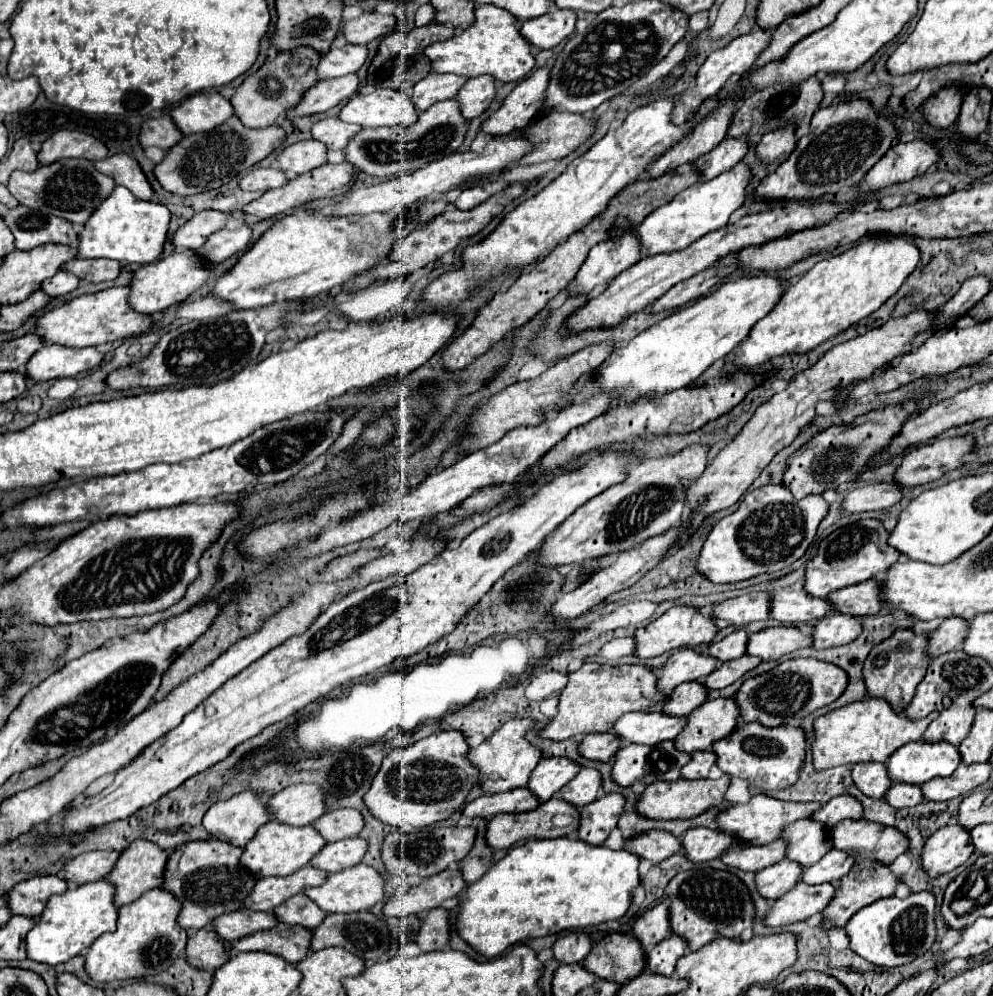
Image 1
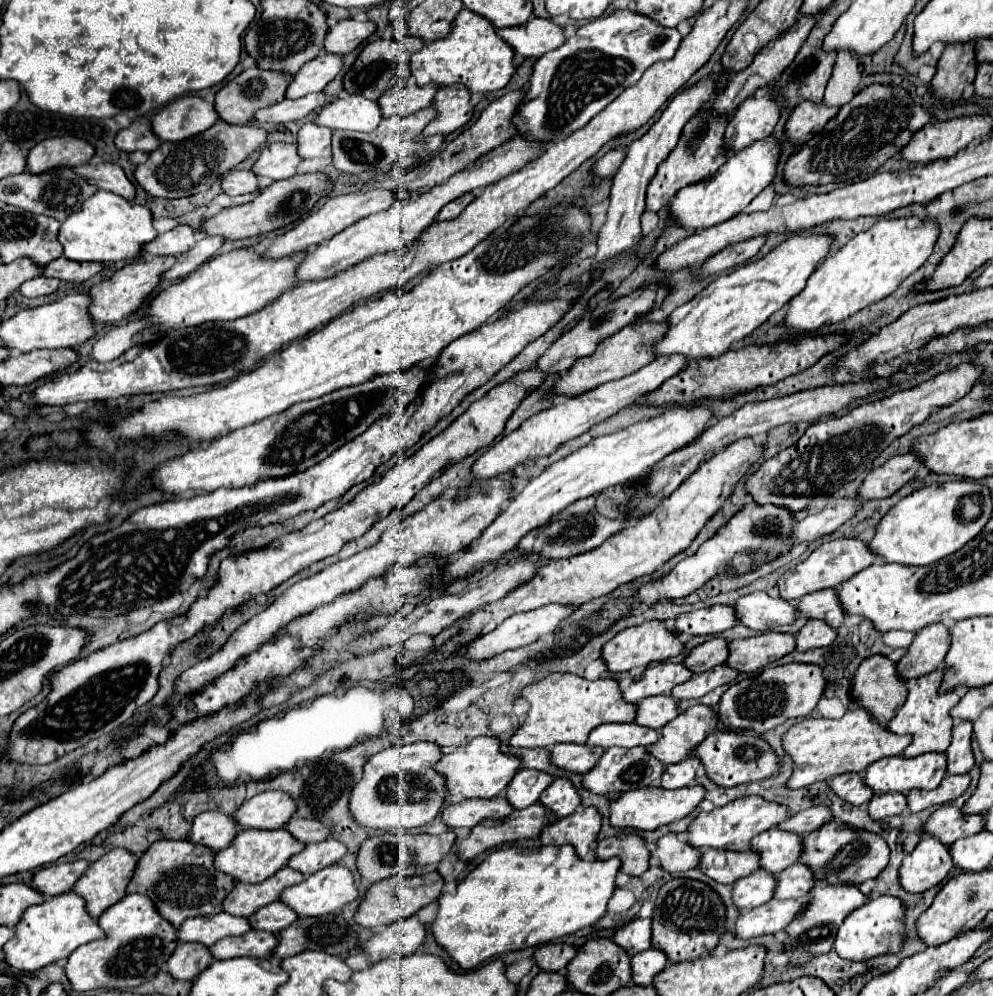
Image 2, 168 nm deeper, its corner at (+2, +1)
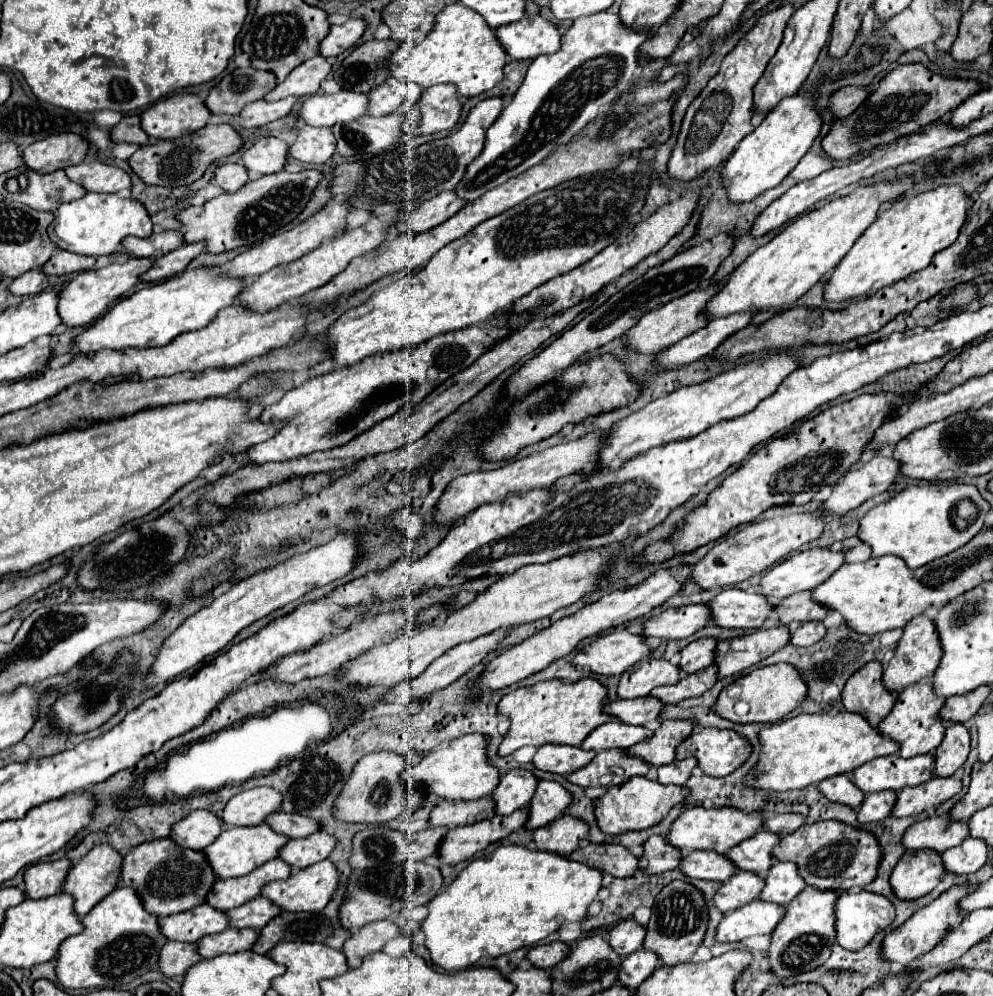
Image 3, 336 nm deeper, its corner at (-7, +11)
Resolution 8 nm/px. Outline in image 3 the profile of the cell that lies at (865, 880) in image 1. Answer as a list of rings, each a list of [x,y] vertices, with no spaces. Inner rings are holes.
[[[806,886],[788,906],[786,916],[772,932],[772,944],[768,948],[768,956],[772,960],[772,970],[784,978],[794,976],[798,972],[808,972],[822,966],[836,942],[836,924],[834,924],[834,908],[842,890],[818,890]]]

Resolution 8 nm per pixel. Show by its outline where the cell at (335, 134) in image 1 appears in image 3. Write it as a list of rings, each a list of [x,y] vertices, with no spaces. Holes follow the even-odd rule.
[[[302,126],[296,142],[290,146],[290,156],[300,162],[322,164],[336,152],[336,140],[332,128],[324,126]]]

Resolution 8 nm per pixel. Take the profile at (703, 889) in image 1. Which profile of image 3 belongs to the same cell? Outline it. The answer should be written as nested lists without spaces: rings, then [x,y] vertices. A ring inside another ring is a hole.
[[[672,880],[656,896],[652,918],[648,922],[648,932],[646,932],[646,948],[656,952],[662,964],[688,962],[698,950],[698,946],[704,942],[706,928],[708,928],[708,908],[704,894],[690,882]]]

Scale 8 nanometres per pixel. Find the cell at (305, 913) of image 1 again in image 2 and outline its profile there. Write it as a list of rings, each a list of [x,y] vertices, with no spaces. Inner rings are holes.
[[[271,902],[265,908],[259,908],[255,914],[251,914],[247,920],[251,928],[277,934],[283,928],[291,926],[297,920],[297,914],[293,914],[293,910],[289,910],[289,906],[285,906],[283,902]]]

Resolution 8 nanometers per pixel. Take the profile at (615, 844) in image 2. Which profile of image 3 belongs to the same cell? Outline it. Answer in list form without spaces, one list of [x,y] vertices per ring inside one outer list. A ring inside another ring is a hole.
[[[588,842],[586,846],[582,844],[570,858],[578,860],[578,862],[586,862],[596,868],[602,868],[604,872],[608,872],[616,878],[632,876],[638,870],[638,858],[622,844],[592,844],[592,842]]]

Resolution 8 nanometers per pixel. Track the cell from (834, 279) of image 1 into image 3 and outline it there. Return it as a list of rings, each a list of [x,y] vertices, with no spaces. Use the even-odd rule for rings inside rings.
[[[940,186],[894,202],[892,208],[882,210],[876,216],[848,254],[838,262],[830,278],[824,282],[824,300],[838,304],[858,296],[872,296],[876,290],[926,268],[936,252],[948,248],[958,238],[968,206],[968,196],[956,186]]]

